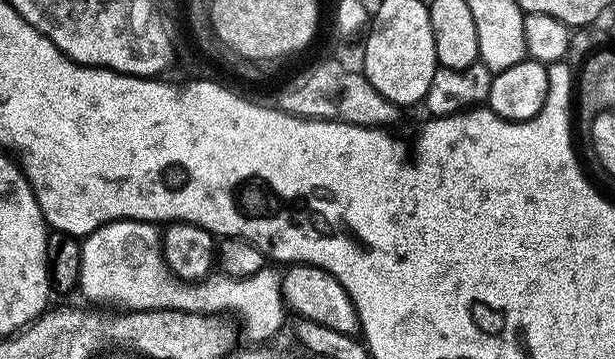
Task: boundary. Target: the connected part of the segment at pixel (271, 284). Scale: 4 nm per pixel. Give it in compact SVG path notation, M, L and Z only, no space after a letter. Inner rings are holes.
M125 220L123 222L113 222L109 223L106 226L101 226L99 230L95 233L86 236L82 242L83 249L83 262L82 270L80 273L80 294L84 294L91 301L109 301L111 303L119 303L121 307L124 307L128 312L133 311L145 311L145 310L158 310L158 309L172 309L174 311L185 312L185 313L195 313L201 315L237 315L239 318L243 319L247 323L247 335L251 339L250 342L253 343L267 343L275 339L286 327L285 319L289 317L288 310L285 306L285 298L282 293L282 281L284 279L284 274L280 268L277 268L273 265L267 265L263 270L260 270L259 273L253 277L237 279L231 278L224 273L215 273L209 278L206 278L204 281L184 281L177 278L176 275L169 268L169 263L165 259L164 254L164 240L160 230L152 223L145 222L131 222Z

